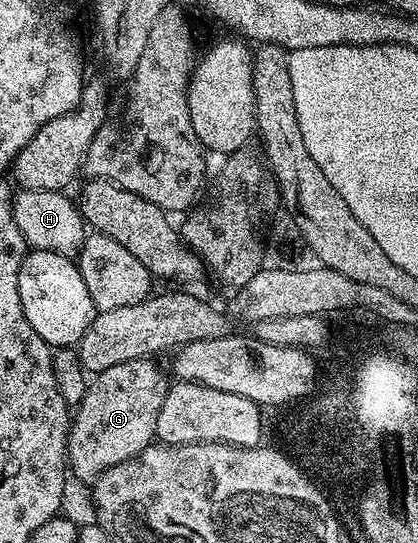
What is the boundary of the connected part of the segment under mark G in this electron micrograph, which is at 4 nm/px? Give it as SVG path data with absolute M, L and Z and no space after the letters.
M140 358L139 360L127 360L123 364L114 364L112 368L100 371L96 375L95 380L92 379L88 383L86 388L86 395L83 396L83 400L75 407L75 413L71 418L71 425L69 427L69 449L67 451L67 466L77 478L89 478L88 480L96 480L100 474L107 468L115 468L115 464L123 464L127 460L134 458L136 454L142 454L148 446L154 445L156 439L156 420L159 417L159 412L163 408L163 402L165 401L168 390L171 385L171 378L168 373L166 375L159 367L156 366L156 361L148 358Z

